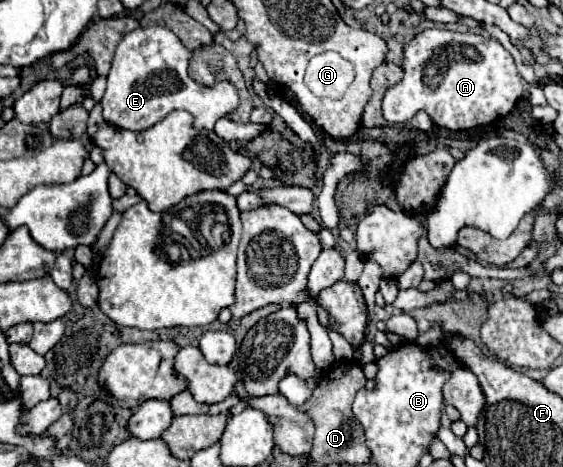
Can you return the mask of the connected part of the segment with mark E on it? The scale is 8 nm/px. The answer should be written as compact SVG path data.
M143 27L127 33L115 51L113 67L107 75L107 89L101 99L103 117L117 127L129 131L145 131L165 119L173 109L187 111L199 129L211 131L215 121L237 107L239 97L229 81L213 87L199 85L187 73L191 51L167 27Z

